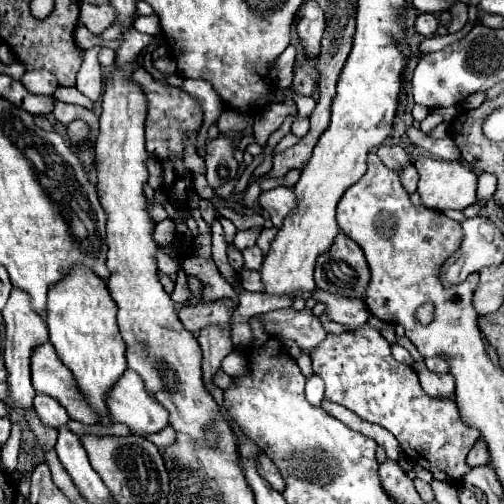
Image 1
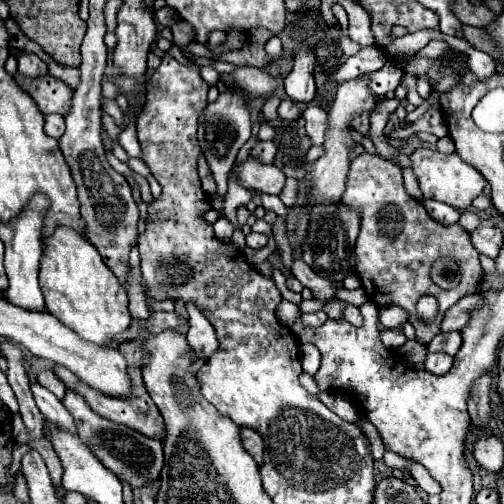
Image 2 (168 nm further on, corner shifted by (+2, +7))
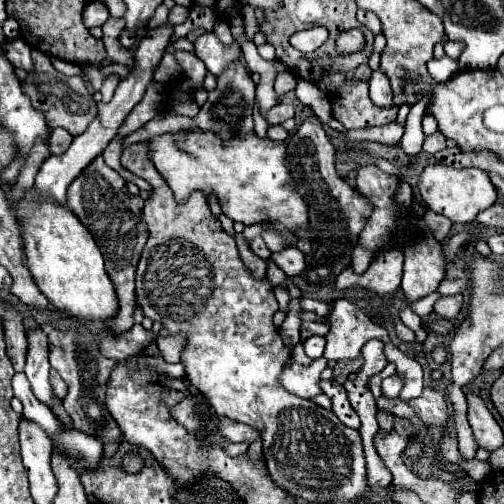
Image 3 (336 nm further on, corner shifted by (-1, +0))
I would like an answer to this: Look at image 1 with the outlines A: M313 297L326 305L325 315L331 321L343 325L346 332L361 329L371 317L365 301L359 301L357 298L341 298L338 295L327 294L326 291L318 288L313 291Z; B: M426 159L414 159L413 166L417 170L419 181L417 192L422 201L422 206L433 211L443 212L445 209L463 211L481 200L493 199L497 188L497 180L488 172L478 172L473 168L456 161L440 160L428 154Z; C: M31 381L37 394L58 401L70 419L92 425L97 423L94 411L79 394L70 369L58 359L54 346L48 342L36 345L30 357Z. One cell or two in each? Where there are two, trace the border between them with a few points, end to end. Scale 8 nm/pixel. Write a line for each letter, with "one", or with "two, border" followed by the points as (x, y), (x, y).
A: one
B: two, border (478, 172), (476, 174), (476, 196), (478, 201)
C: one

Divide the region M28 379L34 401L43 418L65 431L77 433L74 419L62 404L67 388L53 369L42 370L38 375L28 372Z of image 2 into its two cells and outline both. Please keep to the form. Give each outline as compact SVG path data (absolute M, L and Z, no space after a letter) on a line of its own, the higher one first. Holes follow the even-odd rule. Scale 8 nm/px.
M42 370L37 375L37 381L40 385L44 385L49 392L52 392L60 401L64 399L67 392L67 388L64 382L61 382L60 377L51 370Z
M28 372L28 379L30 381L30 390L37 404L37 408L42 413L43 418L49 422L55 423L57 427L77 433L77 428L74 425L74 419L66 407L63 406L62 401L59 400L52 392L49 392L44 385L40 385L37 381L37 375Z

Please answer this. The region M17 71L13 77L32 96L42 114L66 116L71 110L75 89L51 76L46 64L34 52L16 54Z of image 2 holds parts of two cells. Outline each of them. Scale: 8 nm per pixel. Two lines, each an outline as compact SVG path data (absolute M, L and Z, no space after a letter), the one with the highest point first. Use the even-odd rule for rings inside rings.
M22 51L16 54L17 71L29 77L40 77L49 73L46 64L34 52Z
M16 73L13 77L17 84L32 96L42 114L66 116L71 110L75 89L62 80L58 80L57 77L51 76L50 73L40 77Z

